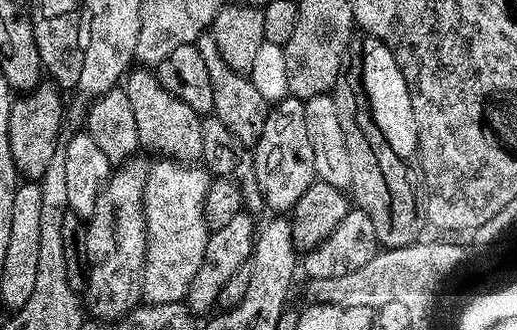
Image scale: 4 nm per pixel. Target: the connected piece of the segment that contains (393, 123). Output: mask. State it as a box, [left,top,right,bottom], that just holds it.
[361,36,418,161]

